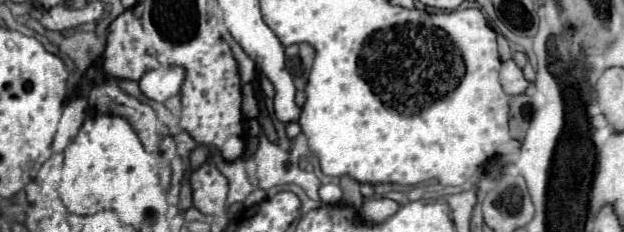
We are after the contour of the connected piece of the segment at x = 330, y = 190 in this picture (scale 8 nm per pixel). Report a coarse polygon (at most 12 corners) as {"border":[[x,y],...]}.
{"border":[[337,184],[321,186],[319,196],[325,204],[341,200]]}

